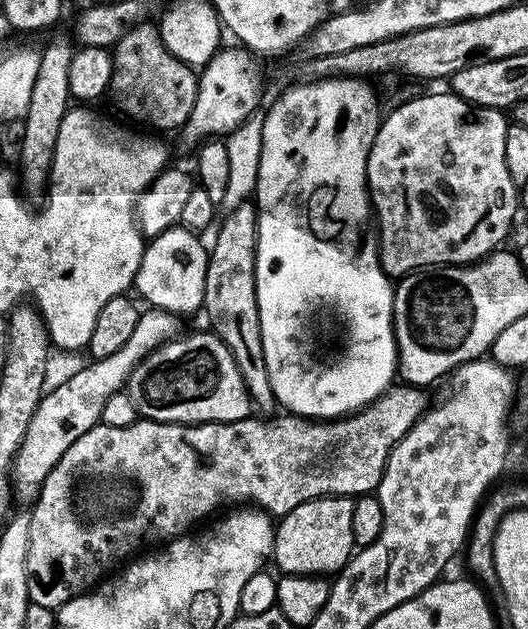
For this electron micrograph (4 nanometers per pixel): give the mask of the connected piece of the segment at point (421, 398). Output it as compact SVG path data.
M398 383L387 389L375 401L371 401L369 405L365 405L365 407L358 410L357 413L339 417L333 421L315 421L309 417L295 417L293 415L275 416L273 419L259 419L257 416L251 415L245 417L242 421L213 421L203 425L173 425L163 421L139 419L133 421L128 427L108 427L101 423L96 427L92 427L92 431L80 435L80 439L76 439L76 443L72 443L72 447L68 447L68 451L64 451L60 463L56 463L56 467L50 472L45 483L42 484L42 490L38 492L38 499L33 502L30 509L31 539L29 540L27 555L27 585L30 604L48 607L57 611L64 603L68 603L78 594L87 592L99 584L107 576L108 570L106 568L109 565L114 565L113 567L121 566L127 559L133 558L135 554L147 547L173 541L175 537L191 532L192 527L197 526L194 525L197 521L204 520L209 513L215 512L214 514L217 514L219 512L217 509L221 501L249 503L251 506L261 509L263 513L270 514L271 518L280 519L285 513L292 511L292 507L300 507L300 503L308 503L317 497L348 497L351 495L373 494L384 475L384 467L388 463L388 455L392 451L392 447L396 443L400 443L400 439L404 439L404 435L408 435L410 428L426 412L428 408L426 393L425 388Z

